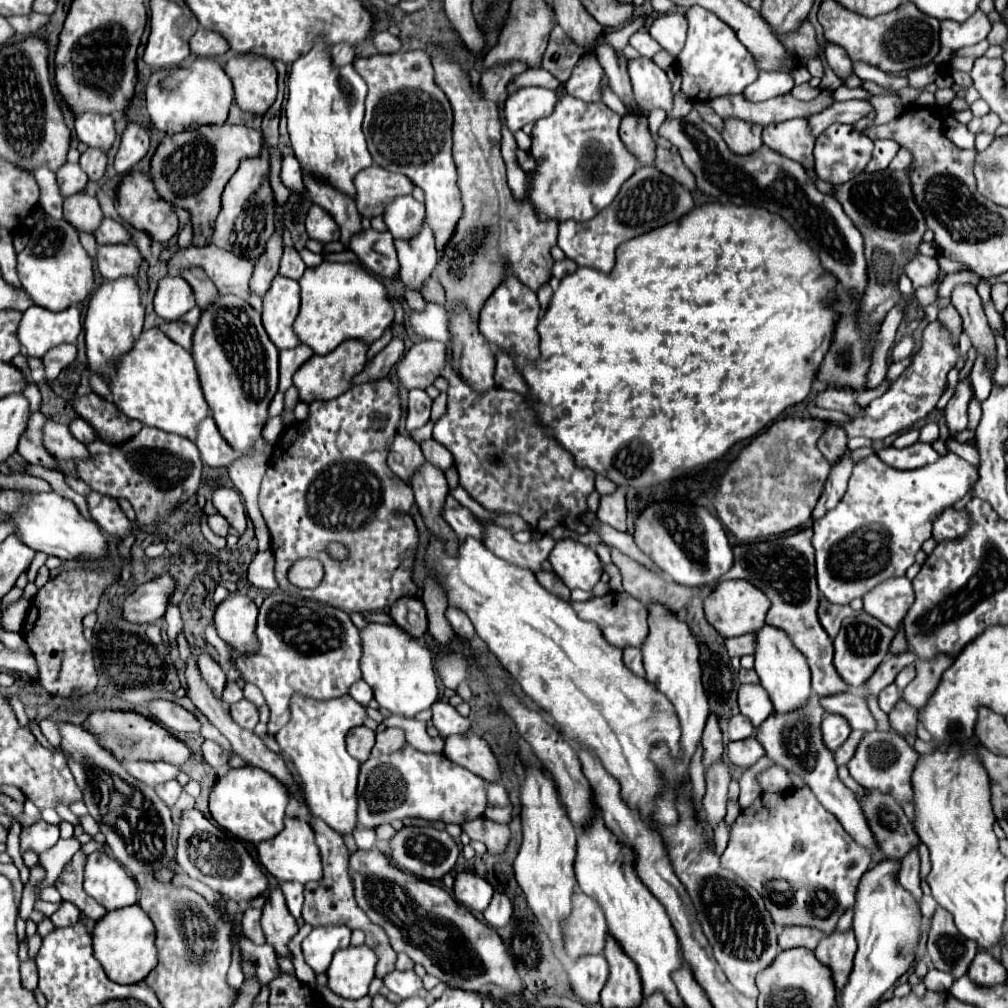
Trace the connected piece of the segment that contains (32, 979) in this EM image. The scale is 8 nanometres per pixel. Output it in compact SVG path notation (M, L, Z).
M26 959L22 965L20 965L20 973L22 973L22 985L30 991L36 989L38 985L38 971L36 971L36 963L34 959Z

